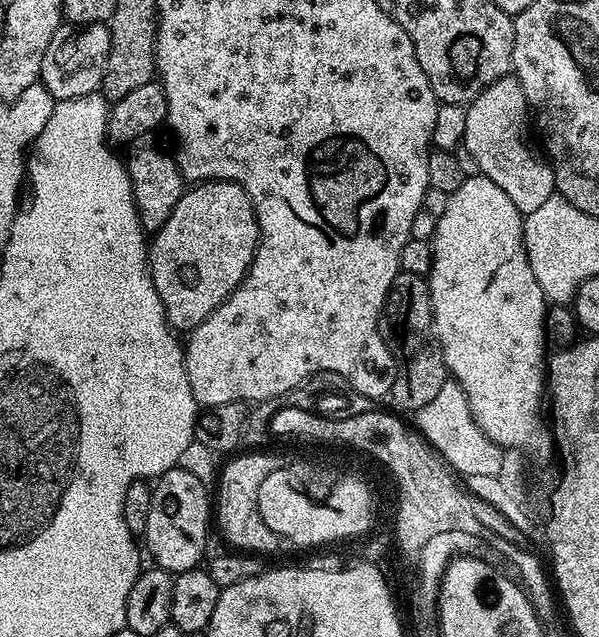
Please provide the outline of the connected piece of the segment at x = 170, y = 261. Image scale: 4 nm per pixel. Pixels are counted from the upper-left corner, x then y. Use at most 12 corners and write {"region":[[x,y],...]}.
{"region":[[238,183],[181,192],[148,244],[174,332],[249,272],[260,238]]}

